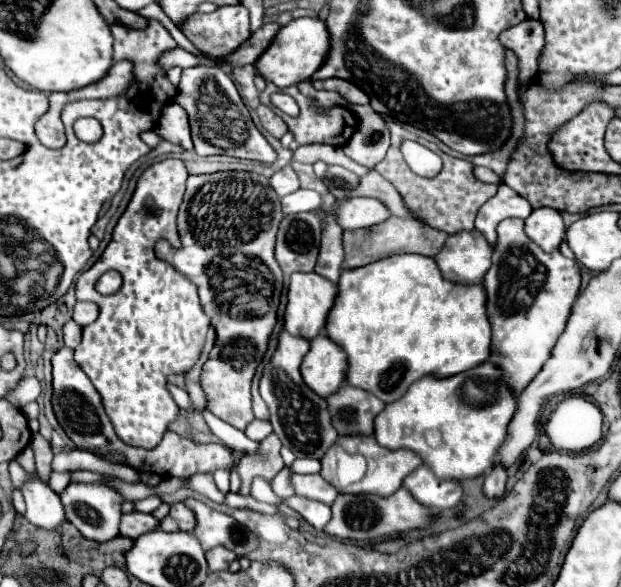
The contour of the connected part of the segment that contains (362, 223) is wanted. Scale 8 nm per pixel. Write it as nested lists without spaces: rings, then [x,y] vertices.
[[[354,197],[340,203],[338,221],[344,229],[360,229],[376,225],[390,217],[388,207],[374,197]]]

